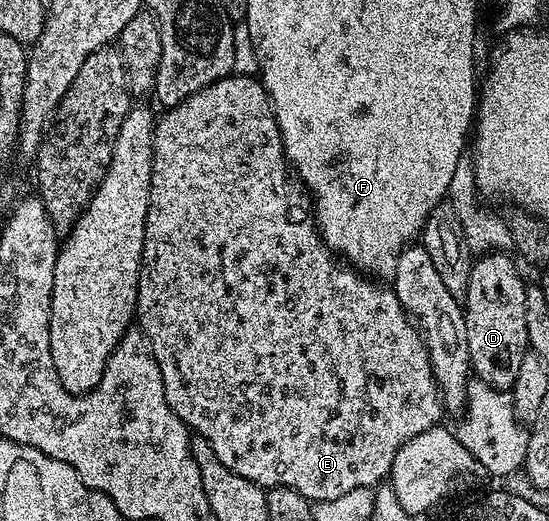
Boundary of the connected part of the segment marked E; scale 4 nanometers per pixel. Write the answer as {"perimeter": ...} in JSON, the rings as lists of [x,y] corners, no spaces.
{"perimeter":[[[229,75],[216,84],[197,90],[197,94],[162,114],[164,116],[160,115],[155,121],[151,199],[147,201],[135,315],[161,370],[165,402],[169,402],[177,418],[181,418],[194,435],[205,437],[209,446],[213,446],[213,454],[217,454],[233,474],[241,474],[241,478],[249,478],[249,482],[260,484],[265,490],[292,488],[306,500],[318,502],[341,498],[341,494],[349,494],[349,490],[354,488],[374,489],[382,485],[391,475],[397,450],[405,446],[409,438],[436,427],[445,415],[421,332],[390,287],[378,288],[374,279],[340,262],[324,244],[314,215],[309,211],[308,193],[289,171],[287,156],[283,152],[283,135],[277,126],[271,100],[256,77]]]}

